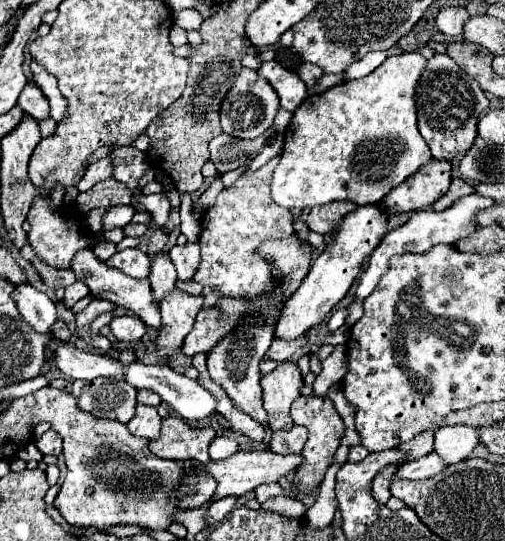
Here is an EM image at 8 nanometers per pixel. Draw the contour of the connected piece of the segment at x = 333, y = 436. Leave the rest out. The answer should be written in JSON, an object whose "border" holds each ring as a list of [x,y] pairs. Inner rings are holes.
{"border":[[[300,397],[292,403],[292,419],[296,419],[296,425],[302,425],[308,429],[308,441],[302,451],[302,465],[294,471],[296,491],[300,495],[308,495],[314,489],[320,487],[326,469],[332,465],[334,453],[340,445],[340,439],[344,435],[344,421],[340,419],[334,403],[328,397]]]}

